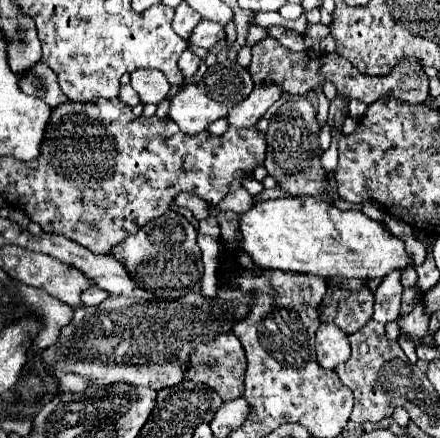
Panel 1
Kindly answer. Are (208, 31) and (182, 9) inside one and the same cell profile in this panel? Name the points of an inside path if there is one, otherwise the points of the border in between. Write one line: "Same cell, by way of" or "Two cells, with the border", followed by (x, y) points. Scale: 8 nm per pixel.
Two cells, with the border (187, 42), (189, 41), (189, 38), (191, 37), (193, 30), (198, 26), (198, 23), (202, 19)

